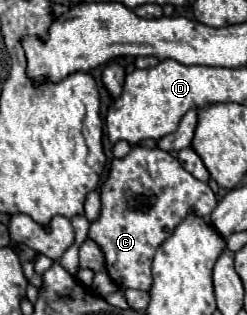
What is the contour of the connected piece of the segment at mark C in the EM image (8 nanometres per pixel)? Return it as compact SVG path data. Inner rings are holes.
M133 145L127 157L111 163L107 181L101 187L101 217L91 223L89 239L105 253L107 273L119 287L149 291L155 251L189 213L209 219L215 205L217 197L211 187L191 177L167 151Z

